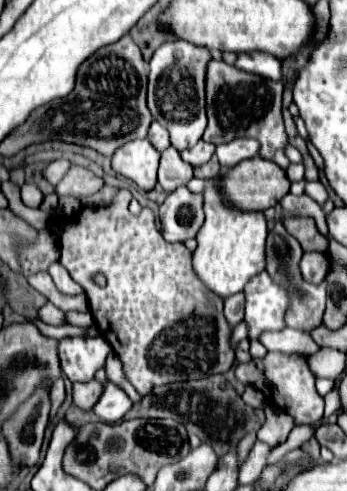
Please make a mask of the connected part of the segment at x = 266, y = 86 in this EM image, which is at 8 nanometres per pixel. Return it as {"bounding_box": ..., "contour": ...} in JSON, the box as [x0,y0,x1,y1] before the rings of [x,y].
{"bounding_box":[202,60,290,168],"contour":[[[212,60],[206,72],[206,112],[208,126],[202,140],[212,144],[222,144],[234,140],[234,136],[250,136],[260,142],[258,156],[276,162],[280,168],[288,168],[290,160],[284,154],[288,136],[282,120],[282,82],[272,82],[262,76],[236,70],[226,62]]]}

